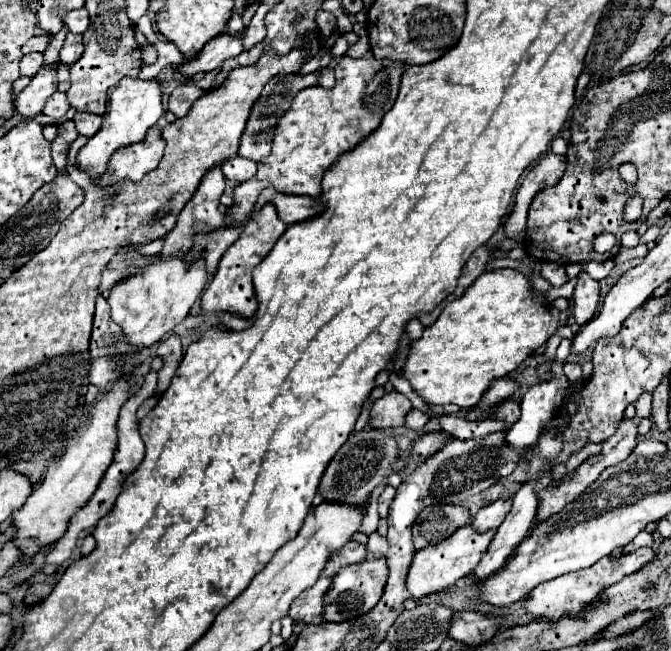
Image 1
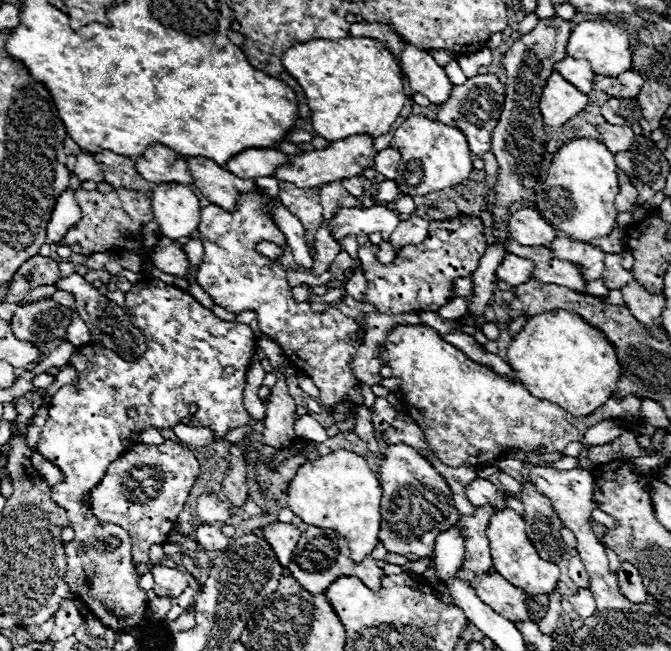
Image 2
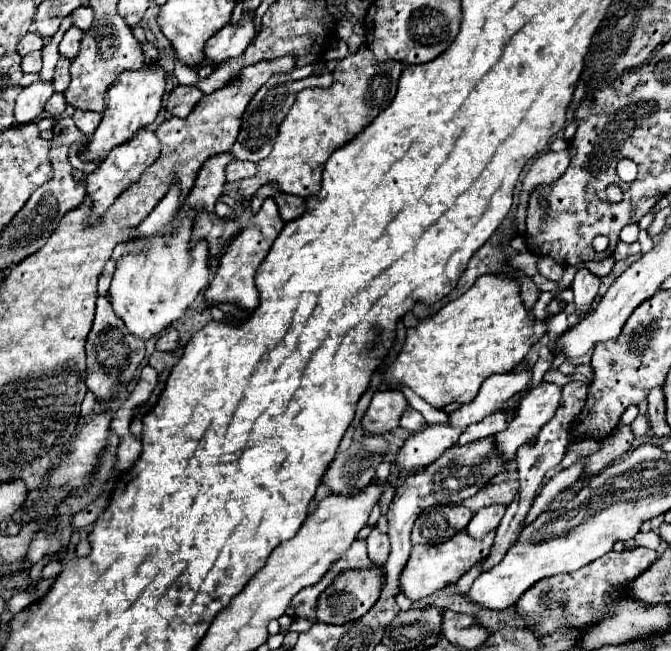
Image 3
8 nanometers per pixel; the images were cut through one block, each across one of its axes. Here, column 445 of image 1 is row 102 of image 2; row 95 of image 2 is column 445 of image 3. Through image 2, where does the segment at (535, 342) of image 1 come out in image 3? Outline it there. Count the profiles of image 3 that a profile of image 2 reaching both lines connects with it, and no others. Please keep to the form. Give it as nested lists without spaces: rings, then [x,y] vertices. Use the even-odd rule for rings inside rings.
[[[504,274],[480,276],[466,294],[448,302],[436,314],[418,320],[414,328],[408,328],[406,342],[398,352],[398,356],[392,360],[392,364],[380,366],[378,372],[382,374],[382,384],[386,384],[388,388],[396,390],[398,384],[408,386],[412,392],[416,392],[422,400],[426,400],[434,408],[444,408],[450,402],[466,404],[474,400],[480,384],[490,374],[510,372],[516,364],[520,364],[520,360],[526,356],[530,346],[536,340],[540,340],[544,332],[546,332],[546,324],[534,322],[534,314],[522,306],[520,288],[512,276],[510,278],[506,278]]]

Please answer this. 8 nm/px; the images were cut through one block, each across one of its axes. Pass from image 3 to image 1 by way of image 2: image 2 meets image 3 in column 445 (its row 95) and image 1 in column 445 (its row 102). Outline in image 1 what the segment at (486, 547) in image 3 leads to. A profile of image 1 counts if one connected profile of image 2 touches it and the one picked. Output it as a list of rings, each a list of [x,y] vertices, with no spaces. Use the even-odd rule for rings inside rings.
[[[464,524],[460,526],[462,530],[456,530],[450,538],[442,540],[440,544],[434,546],[426,546],[422,550],[416,552],[408,578],[406,578],[406,586],[412,592],[412,596],[418,600],[430,592],[438,592],[444,588],[454,586],[460,578],[464,578],[466,574],[470,574],[474,570],[474,566],[480,562],[480,558],[486,554],[488,544],[492,542],[496,530],[486,530],[486,532],[478,532],[472,528],[472,524]]]

